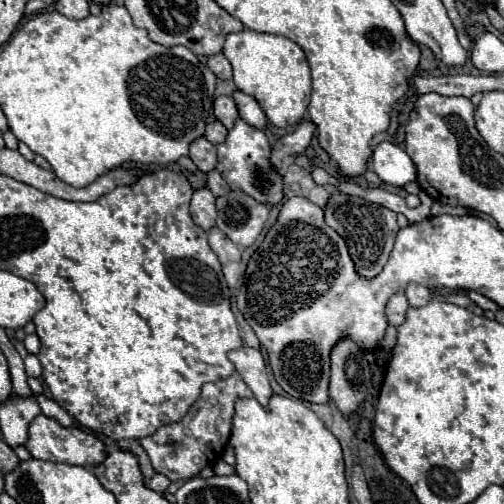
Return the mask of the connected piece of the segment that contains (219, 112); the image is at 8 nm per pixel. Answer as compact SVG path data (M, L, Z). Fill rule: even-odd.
M217 97L215 103L213 103L213 109L215 109L215 117L227 127L227 129L233 129L235 125L235 119L239 117L239 111L237 111L237 105L233 101L233 97Z

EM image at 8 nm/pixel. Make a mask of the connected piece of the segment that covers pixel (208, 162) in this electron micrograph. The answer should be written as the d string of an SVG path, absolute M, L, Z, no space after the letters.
M199 137L191 143L191 153L189 157L193 159L193 163L203 171L209 173L215 169L217 163L217 155L215 155L215 145L209 143L205 137Z

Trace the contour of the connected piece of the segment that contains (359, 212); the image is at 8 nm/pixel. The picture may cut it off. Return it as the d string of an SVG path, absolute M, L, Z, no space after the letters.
M333 193L329 203L325 205L325 223L345 239L359 275L371 279L371 277L381 273L381 269L387 263L389 253L393 249L395 235L399 231L397 215L391 209L385 209L377 203L369 203L361 197L351 197L345 193Z

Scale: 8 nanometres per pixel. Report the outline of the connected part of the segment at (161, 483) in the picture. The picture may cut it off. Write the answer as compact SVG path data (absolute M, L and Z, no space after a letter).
M153 475L145 485L149 487L149 489L153 489L153 491L157 491L157 493L163 493L167 487L169 487L169 479L165 477L165 475Z

